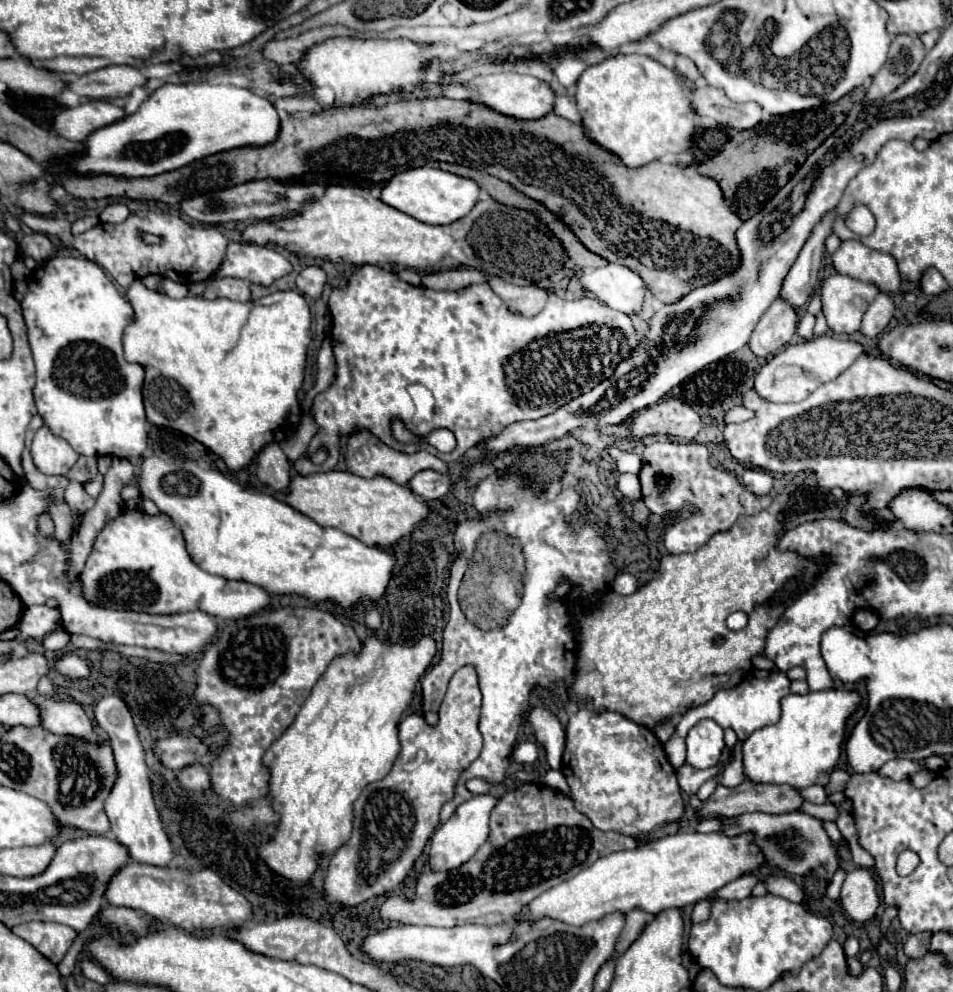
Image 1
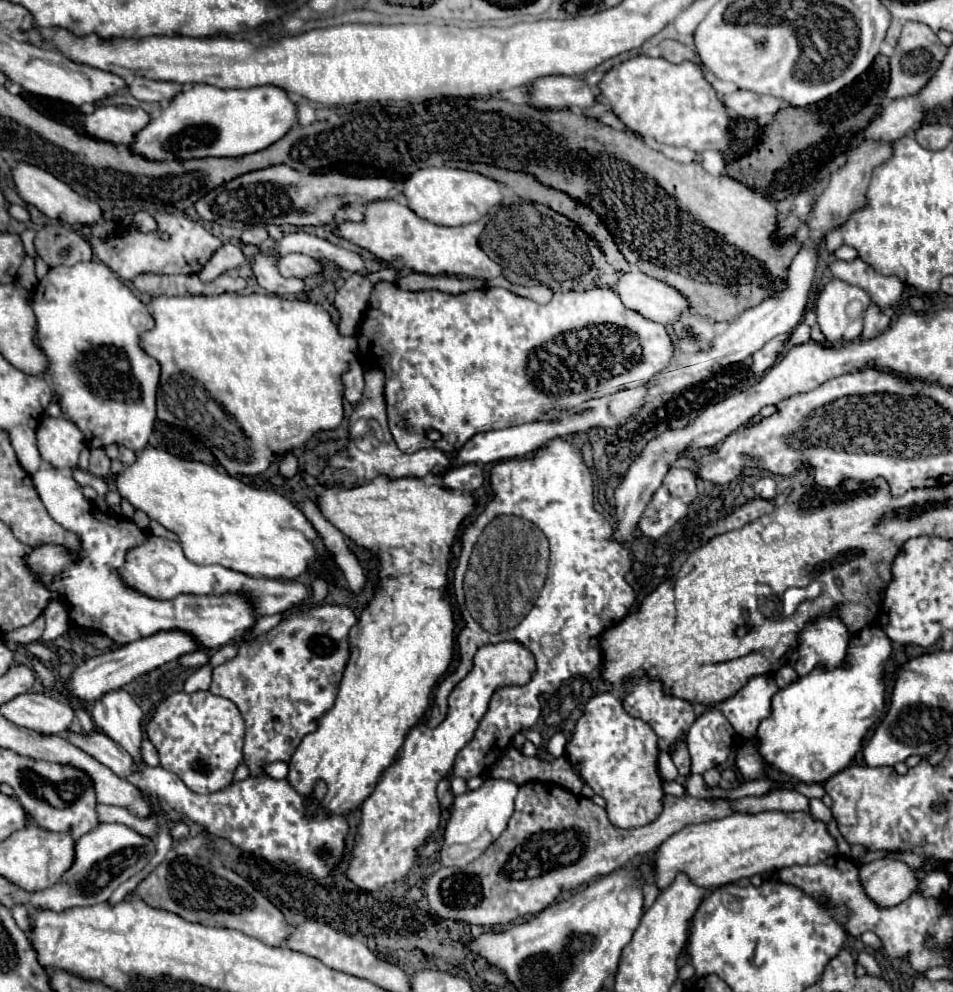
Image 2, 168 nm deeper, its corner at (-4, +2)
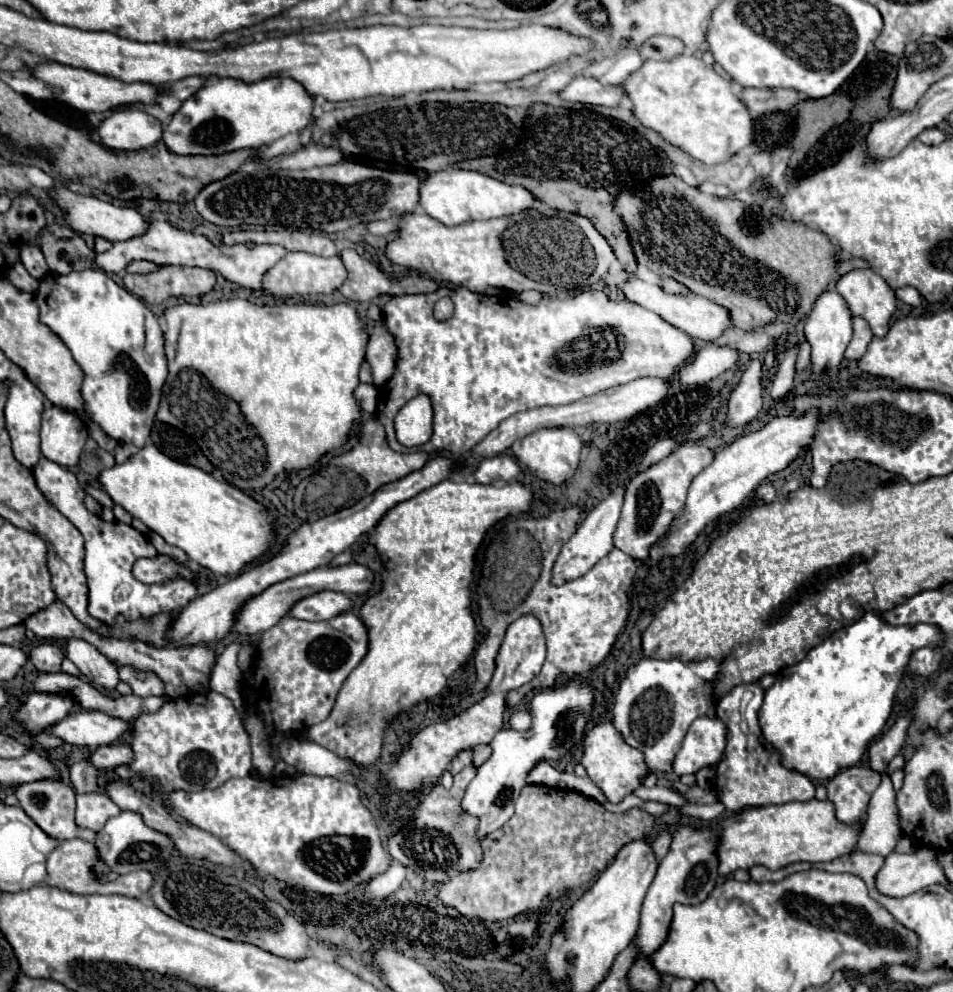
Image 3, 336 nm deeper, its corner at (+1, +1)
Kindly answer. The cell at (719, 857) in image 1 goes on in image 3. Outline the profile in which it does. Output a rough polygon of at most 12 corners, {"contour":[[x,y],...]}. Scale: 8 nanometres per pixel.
{"contour":[[818,799],[722,819],[720,875],[854,851]]}

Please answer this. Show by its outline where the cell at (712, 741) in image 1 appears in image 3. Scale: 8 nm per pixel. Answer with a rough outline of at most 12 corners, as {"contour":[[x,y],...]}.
{"contour":[[698,717],[674,759],[674,775],[722,759],[726,725]]}

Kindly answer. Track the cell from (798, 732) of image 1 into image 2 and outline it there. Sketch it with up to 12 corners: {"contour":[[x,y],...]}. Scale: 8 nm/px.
{"contour":[[865,626],[849,668],[779,690],[757,730],[781,774],[825,784],[885,706],[891,640]]}

